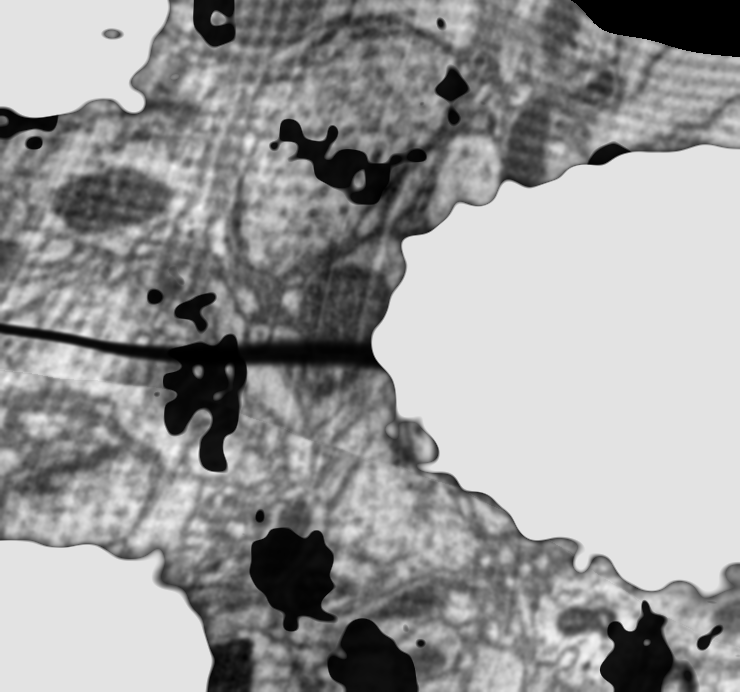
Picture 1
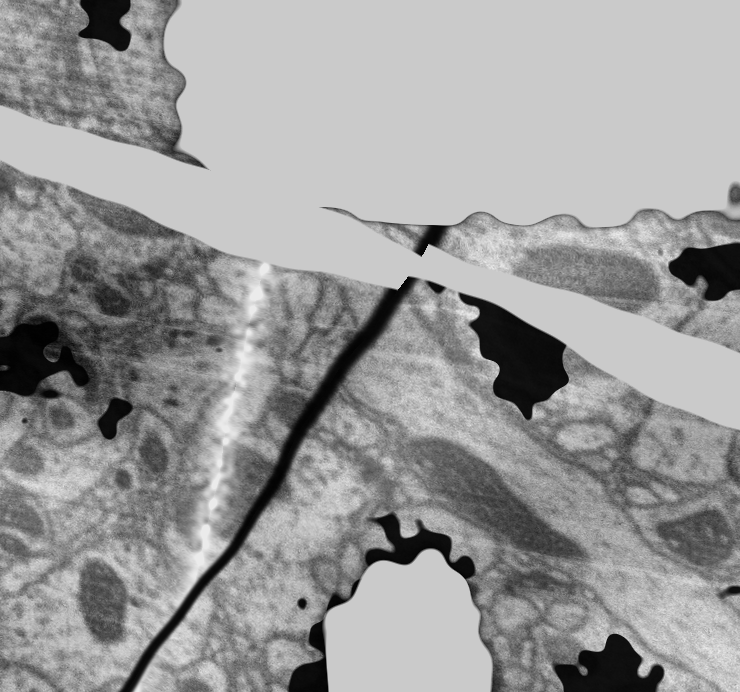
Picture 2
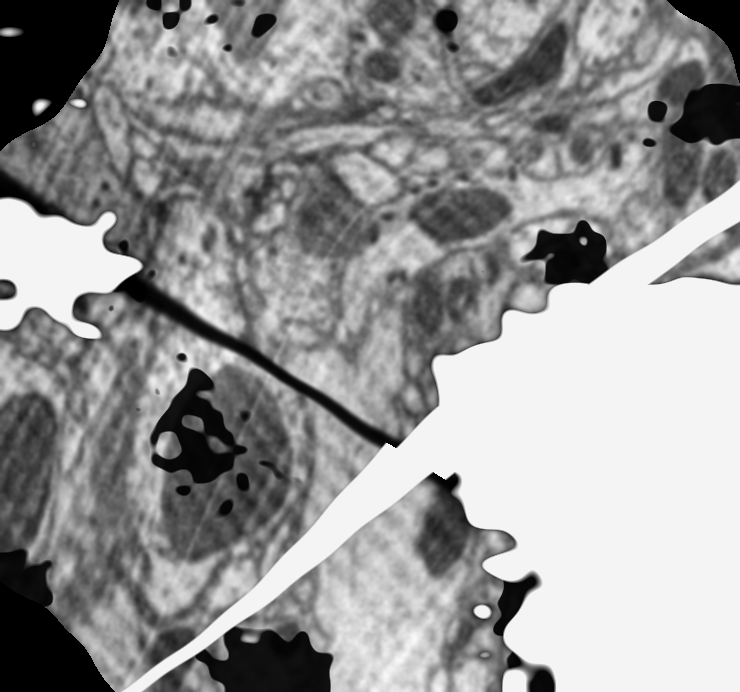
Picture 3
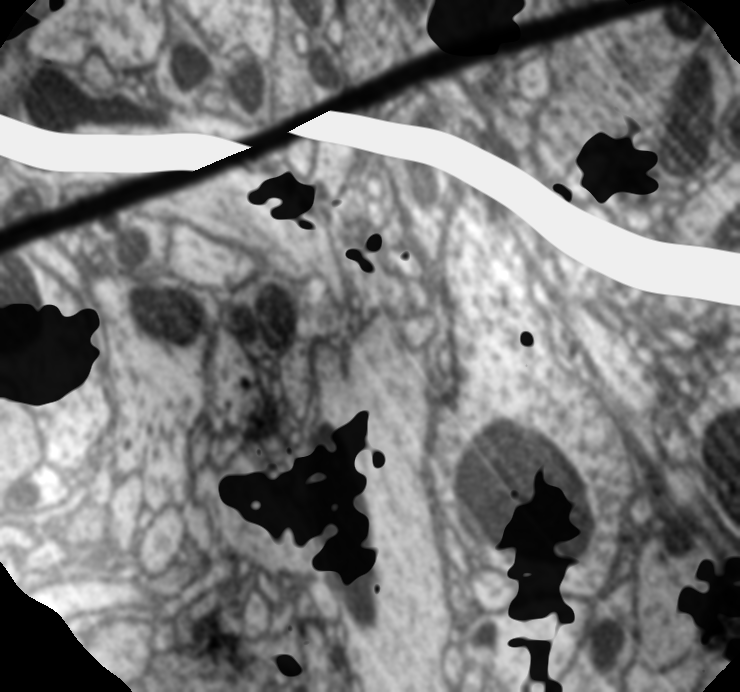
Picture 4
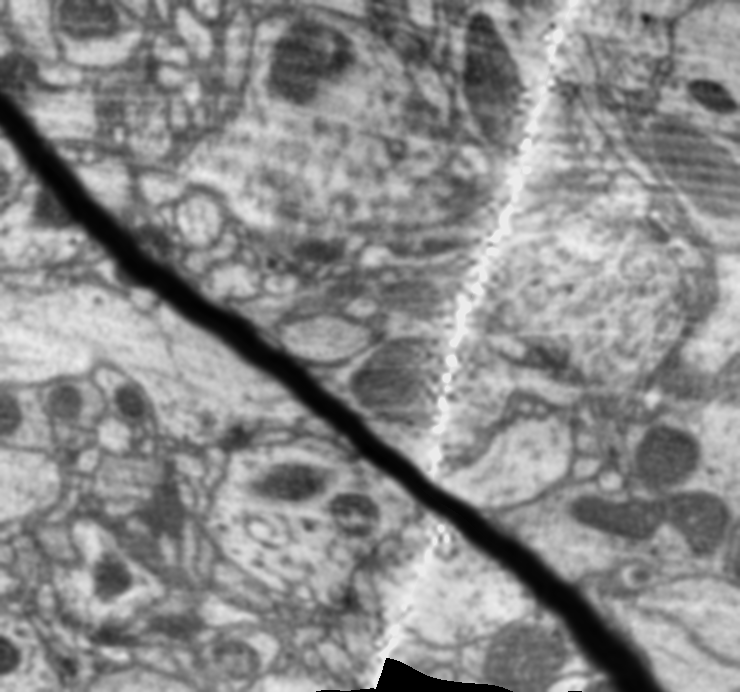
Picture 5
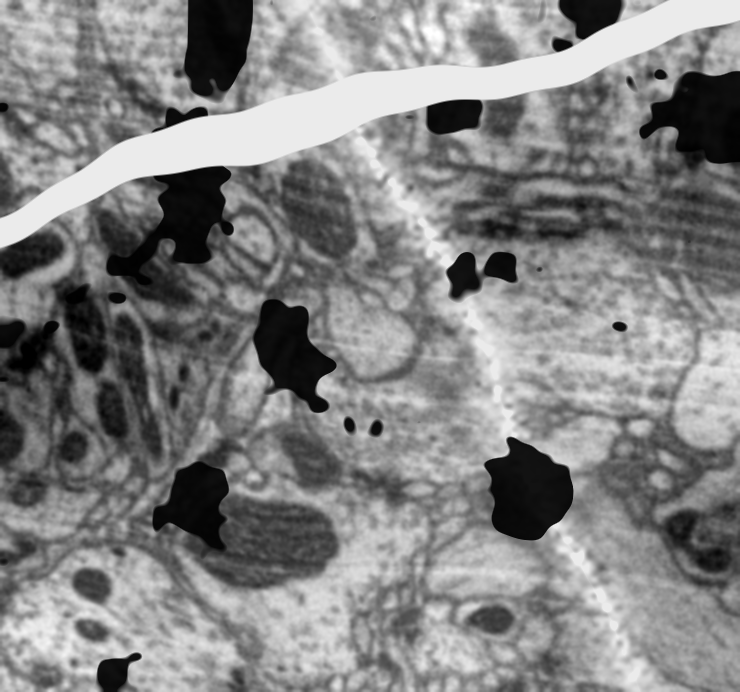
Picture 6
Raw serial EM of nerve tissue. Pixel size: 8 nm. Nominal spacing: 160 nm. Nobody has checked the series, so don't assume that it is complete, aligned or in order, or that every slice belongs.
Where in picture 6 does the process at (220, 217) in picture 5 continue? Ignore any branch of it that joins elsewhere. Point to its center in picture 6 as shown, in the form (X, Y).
(251, 233)

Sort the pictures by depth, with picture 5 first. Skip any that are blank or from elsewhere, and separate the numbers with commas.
5, 1, 6, 2, 4, 3

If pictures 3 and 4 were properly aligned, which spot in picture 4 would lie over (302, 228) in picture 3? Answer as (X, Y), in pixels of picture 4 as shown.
(369, 229)

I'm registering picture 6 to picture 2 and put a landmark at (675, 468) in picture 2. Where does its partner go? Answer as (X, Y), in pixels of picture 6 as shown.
(702, 450)

